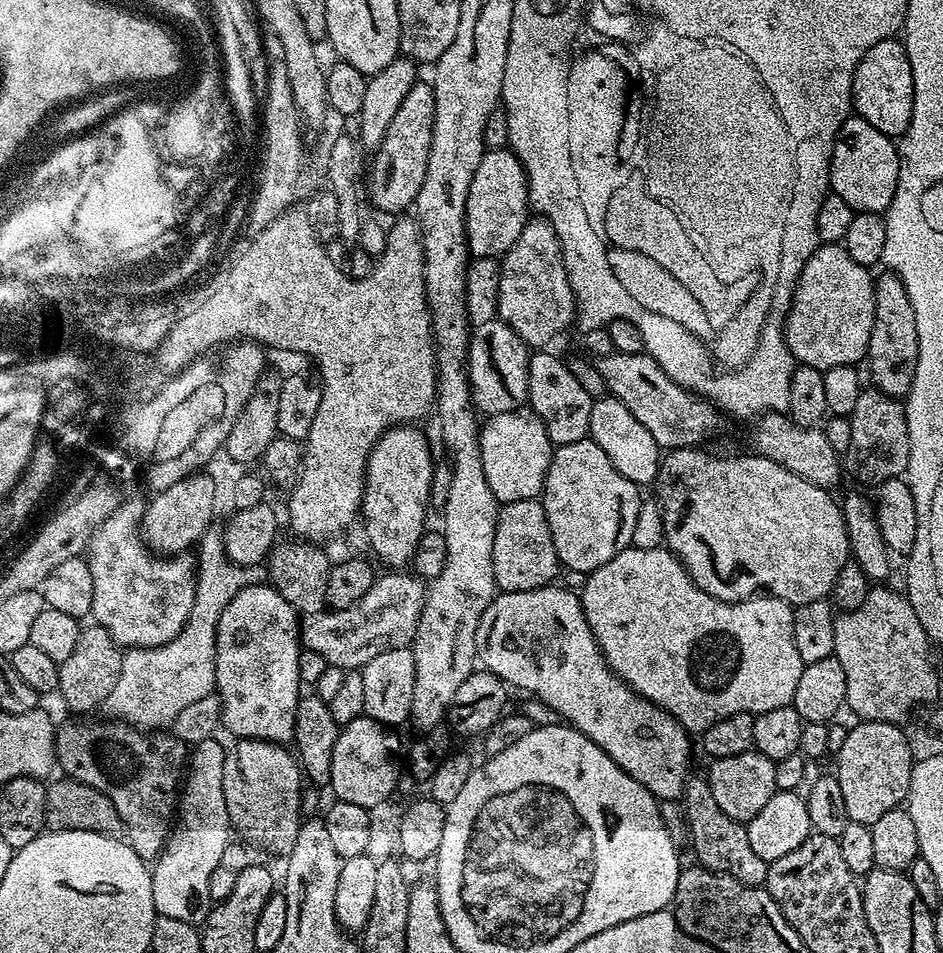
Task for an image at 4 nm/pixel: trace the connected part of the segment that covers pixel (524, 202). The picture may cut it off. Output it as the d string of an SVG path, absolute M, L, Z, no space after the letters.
M507 147L485 151L482 162L478 162L478 170L474 174L474 182L470 182L470 190L466 198L464 225L466 226L469 253L473 257L503 257L504 253L510 250L510 246L514 246L514 242L518 242L518 238L525 226L528 225L529 219L528 175L524 172L522 162Z

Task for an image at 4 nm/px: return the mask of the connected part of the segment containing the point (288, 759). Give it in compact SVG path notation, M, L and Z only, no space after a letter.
M243 738L235 741L236 745L227 749L227 756L225 758L225 769L222 773L222 786L225 790L226 810L229 811L229 822L232 823L236 820L232 826L235 835L239 837L244 844L252 844L254 847L263 849L268 854L273 852L281 852L281 854L287 854L291 852L294 842L298 838L298 830L302 823L302 815L300 816L300 780L302 784L302 773L300 771L299 763L291 751L287 747L279 744L272 743L271 740L245 740Z

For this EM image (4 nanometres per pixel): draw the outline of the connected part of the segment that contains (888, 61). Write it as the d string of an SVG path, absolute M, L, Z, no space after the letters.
M899 39L878 42L862 54L862 62L858 62L854 70L852 107L855 115L866 118L870 126L882 130L887 136L899 138L908 129L914 110L914 74L910 70L910 58Z

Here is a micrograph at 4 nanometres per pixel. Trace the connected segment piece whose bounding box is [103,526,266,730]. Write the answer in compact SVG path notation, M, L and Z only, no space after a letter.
M213 526L198 545L196 597L187 626L170 642L157 648L129 648L122 655L122 670L114 690L103 702L107 715L141 730L171 725L180 710L213 695L216 686L216 631L222 612L245 586L265 579L264 564L244 568L226 554L224 528Z

